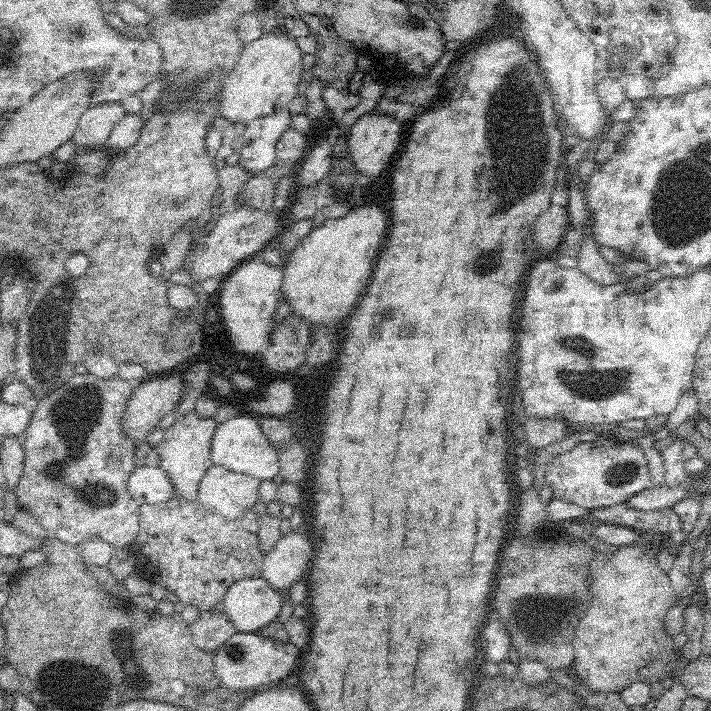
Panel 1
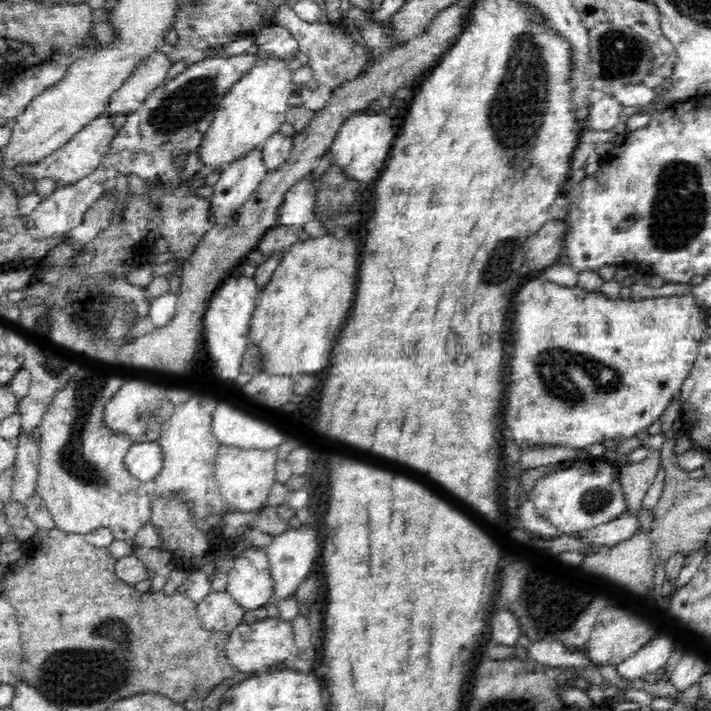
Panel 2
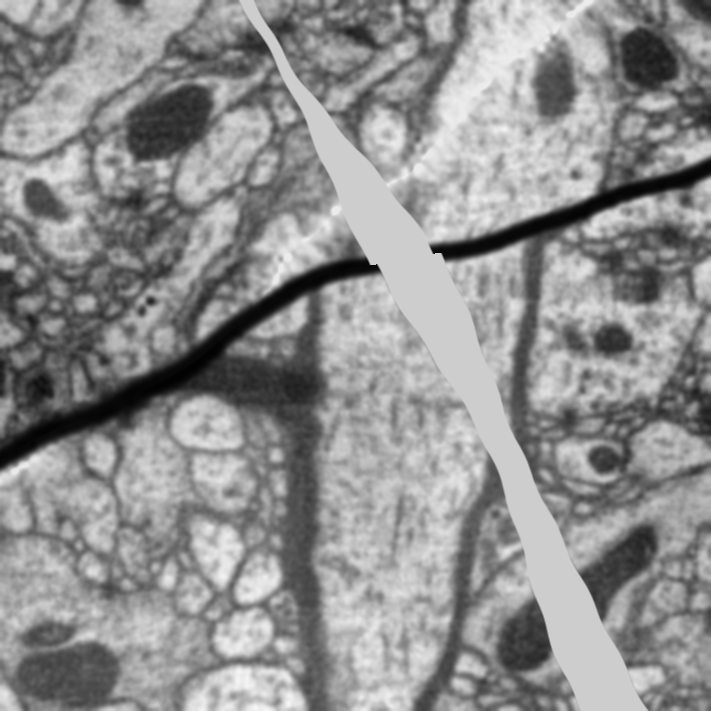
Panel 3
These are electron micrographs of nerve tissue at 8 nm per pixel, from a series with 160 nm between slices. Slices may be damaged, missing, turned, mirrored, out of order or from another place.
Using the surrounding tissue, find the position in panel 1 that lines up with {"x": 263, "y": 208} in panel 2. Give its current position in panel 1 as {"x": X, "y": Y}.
{"x": 271, "y": 190}

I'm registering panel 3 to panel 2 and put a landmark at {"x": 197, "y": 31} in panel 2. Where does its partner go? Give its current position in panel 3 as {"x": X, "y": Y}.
{"x": 189, "y": 44}

